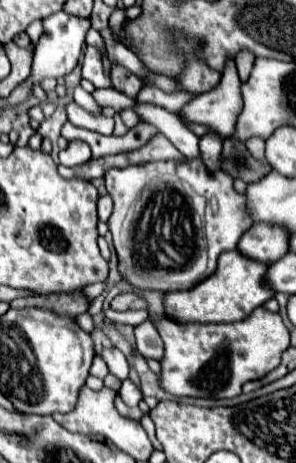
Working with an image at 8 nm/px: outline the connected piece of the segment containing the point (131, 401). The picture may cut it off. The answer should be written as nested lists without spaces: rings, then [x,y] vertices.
[[[129,378],[123,380],[123,386],[121,386],[121,390],[119,390],[119,396],[123,398],[123,402],[125,402],[129,408],[139,406],[139,402],[143,400],[143,394],[141,394],[139,386],[135,386]]]

